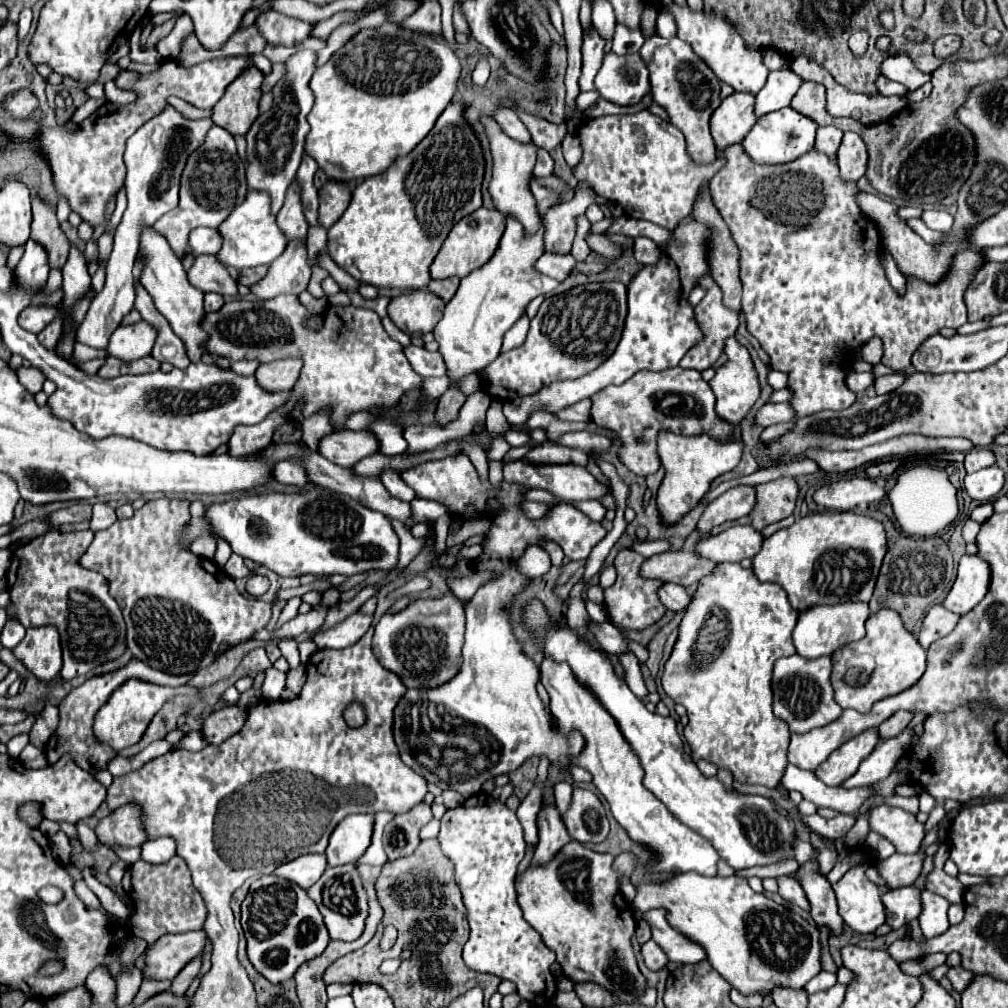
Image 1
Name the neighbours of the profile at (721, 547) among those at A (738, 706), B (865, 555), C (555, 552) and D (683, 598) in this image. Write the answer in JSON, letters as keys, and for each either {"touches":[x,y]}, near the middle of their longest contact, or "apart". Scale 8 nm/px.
{"A":{"touches":[729,562]},"B":{"touches":[760,548]},"C":"apart","D":"apart"}

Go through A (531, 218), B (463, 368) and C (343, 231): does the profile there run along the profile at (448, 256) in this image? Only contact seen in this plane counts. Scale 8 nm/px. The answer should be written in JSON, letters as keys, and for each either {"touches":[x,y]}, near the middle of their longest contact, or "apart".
{"A":{"touches":[500,211]},"B":{"touches":[492,254]},"C":{"touches":[446,236]}}

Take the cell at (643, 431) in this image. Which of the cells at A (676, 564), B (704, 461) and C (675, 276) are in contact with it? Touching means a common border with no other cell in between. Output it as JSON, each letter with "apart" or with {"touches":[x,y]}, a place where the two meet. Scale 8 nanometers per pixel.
{"A":"apart","B":{"touches":[686,435]},"C":{"touches":[631,377]}}

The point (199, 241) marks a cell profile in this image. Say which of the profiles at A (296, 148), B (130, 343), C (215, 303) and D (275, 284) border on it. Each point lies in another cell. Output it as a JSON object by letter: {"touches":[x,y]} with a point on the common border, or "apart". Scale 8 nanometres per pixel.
{"A":"apart","B":"apart","C":"apart","D":"apart"}

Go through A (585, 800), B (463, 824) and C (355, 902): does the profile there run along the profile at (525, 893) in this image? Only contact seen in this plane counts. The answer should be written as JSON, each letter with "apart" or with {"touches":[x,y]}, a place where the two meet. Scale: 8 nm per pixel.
{"A":{"touches":[578,842]},"B":{"touches":[530,924]},"C":"apart"}

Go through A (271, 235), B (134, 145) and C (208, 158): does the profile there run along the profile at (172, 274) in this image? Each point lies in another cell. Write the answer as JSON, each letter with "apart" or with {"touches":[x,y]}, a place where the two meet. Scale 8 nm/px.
{"A":"apart","B":{"touches":[140,236]},"C":{"touches":[167,242]}}

